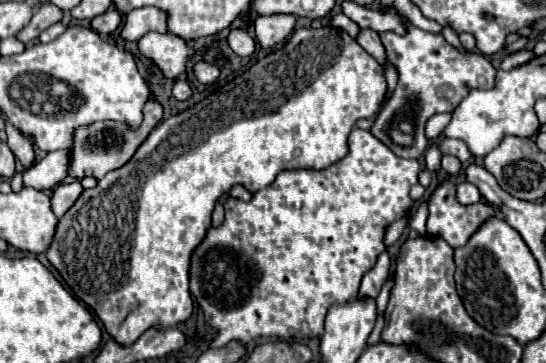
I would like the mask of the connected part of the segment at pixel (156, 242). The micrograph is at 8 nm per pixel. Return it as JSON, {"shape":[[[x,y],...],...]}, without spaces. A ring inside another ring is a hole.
{"shape":[[[336,27],[298,29],[298,31],[294,31],[294,35],[288,39],[288,43],[284,47],[280,47],[278,51],[272,51],[270,55],[266,55],[264,59],[254,63],[246,71],[246,75],[236,77],[234,81],[230,81],[230,85],[226,85],[220,91],[208,95],[204,101],[196,103],[194,107],[162,121],[148,135],[148,139],[140,145],[136,155],[124,167],[104,175],[104,179],[100,179],[94,189],[82,191],[82,195],[76,199],[76,203],[58,221],[56,235],[54,235],[54,239],[52,239],[52,243],[46,251],[46,259],[62,275],[62,279],[70,287],[70,291],[96,313],[96,317],[102,321],[108,335],[116,343],[120,343],[122,347],[130,347],[150,327],[160,329],[160,331],[164,331],[168,327],[176,327],[178,323],[186,321],[192,315],[194,305],[192,305],[192,297],[190,297],[190,289],[188,289],[190,257],[192,257],[192,251],[200,245],[200,239],[204,239],[204,235],[210,227],[210,215],[214,211],[216,201],[226,191],[230,191],[234,185],[242,185],[250,193],[256,193],[256,191],[264,189],[266,185],[270,185],[276,179],[276,175],[284,169],[324,169],[324,167],[336,163],[338,159],[342,159],[348,153],[346,139],[348,139],[348,133],[352,131],[354,123],[362,117],[372,117],[378,111],[380,101],[384,99],[384,95],[386,95],[386,79],[384,79],[382,65],[372,55],[368,55],[346,31],[336,29]]]}

